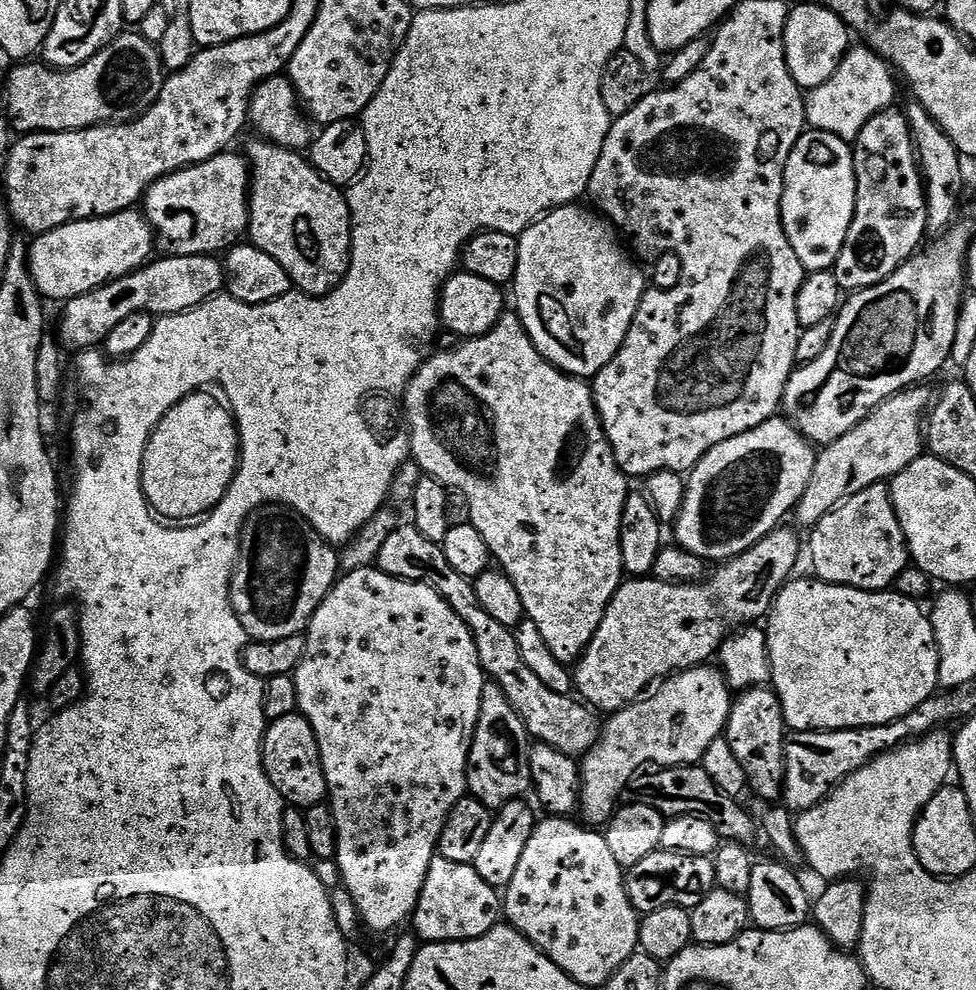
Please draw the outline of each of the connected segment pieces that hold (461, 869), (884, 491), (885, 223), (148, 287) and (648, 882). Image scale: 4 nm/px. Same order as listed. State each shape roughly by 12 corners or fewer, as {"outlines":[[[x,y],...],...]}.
{"outlines":[[[437,855],[410,921],[429,944],[482,938],[502,896]],[[887,483],[811,528],[815,579],[867,592],[910,567]],[[908,117],[854,142],[856,209],[834,269],[878,286],[925,243],[928,203]],[[170,256],[60,312],[65,349],[103,345],[130,314],[188,312],[225,291],[216,256]],[[658,851],[627,869],[636,911],[696,908],[716,888],[712,856]]]}

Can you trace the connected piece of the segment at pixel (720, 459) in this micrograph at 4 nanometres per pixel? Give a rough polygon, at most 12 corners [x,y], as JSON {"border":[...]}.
{"border":[[773,418],[686,476],[675,543],[733,560],[781,527],[817,449]]}

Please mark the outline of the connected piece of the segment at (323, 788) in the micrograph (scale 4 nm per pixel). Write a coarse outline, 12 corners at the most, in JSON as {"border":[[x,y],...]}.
{"border":[[305,716],[267,725],[264,769],[285,805],[328,800]]}

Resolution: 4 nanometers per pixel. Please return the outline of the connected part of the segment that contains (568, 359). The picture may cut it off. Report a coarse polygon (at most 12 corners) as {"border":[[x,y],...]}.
{"border":[[591,207],[520,233],[514,312],[542,358],[594,378],[646,272]]}

